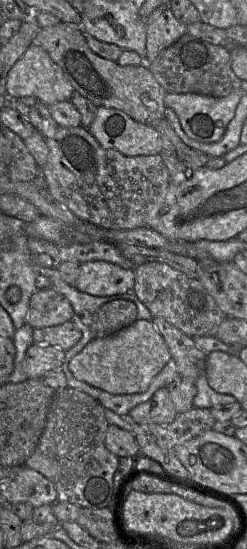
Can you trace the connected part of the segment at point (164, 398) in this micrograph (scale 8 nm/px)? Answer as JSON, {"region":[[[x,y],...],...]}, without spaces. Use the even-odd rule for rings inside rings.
{"region":[[[168,387],[158,389],[151,399],[129,412],[129,417],[139,425],[167,425],[172,423],[177,415]]]}

